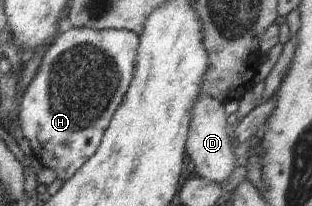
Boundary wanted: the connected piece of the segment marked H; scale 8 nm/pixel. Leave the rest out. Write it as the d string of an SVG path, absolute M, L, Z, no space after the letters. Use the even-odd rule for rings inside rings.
M69 28L66 32L59 33L54 41L49 45L47 51L41 58L41 65L36 71L35 76L22 94L20 109L18 110L18 124L20 125L23 136L29 141L35 157L43 167L52 168L57 172L58 178L67 181L89 160L98 146L101 144L104 132L109 126L111 119L114 117L115 111L119 108L121 100L124 99L127 89L130 87L134 77L135 65L138 58L139 35L134 32L123 29L105 29L95 30L88 28Z

